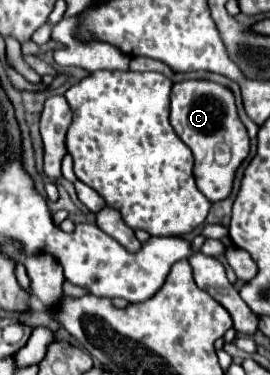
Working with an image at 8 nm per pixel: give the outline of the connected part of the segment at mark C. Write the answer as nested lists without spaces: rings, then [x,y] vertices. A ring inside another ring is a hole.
[[[212,81],[174,83],[170,95],[170,123],[178,137],[194,153],[194,177],[198,189],[212,203],[226,199],[232,191],[234,175],[240,163],[250,153],[250,139],[238,119],[232,91]]]

